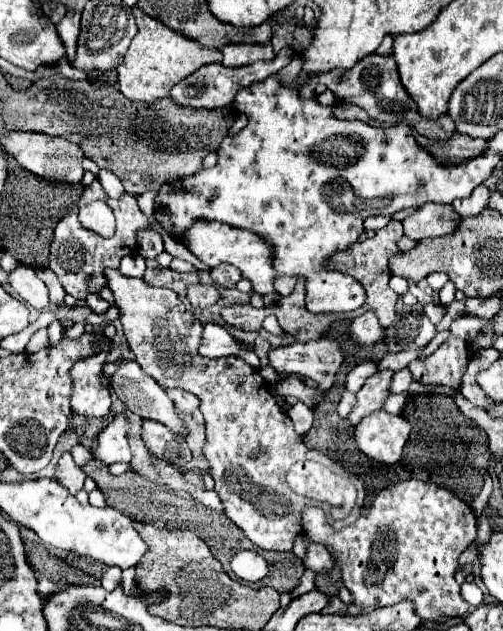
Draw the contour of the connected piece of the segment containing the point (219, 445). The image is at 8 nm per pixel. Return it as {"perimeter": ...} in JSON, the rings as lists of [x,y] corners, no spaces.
{"perimeter":[[[106,269],[104,275],[108,277],[108,287],[114,295],[114,305],[120,311],[120,323],[124,327],[126,341],[134,353],[136,363],[156,379],[156,383],[164,389],[180,387],[200,399],[200,411],[206,421],[208,439],[204,445],[204,455],[210,463],[210,475],[216,481],[214,491],[224,503],[224,513],[236,523],[254,545],[264,551],[292,551],[294,539],[302,533],[300,529],[300,513],[308,507],[308,501],[294,491],[286,483],[286,473],[296,461],[316,461],[330,471],[344,475],[346,471],[334,463],[328,456],[314,449],[306,449],[300,435],[296,435],[290,417],[280,409],[274,395],[270,395],[266,381],[260,377],[256,369],[246,365],[242,359],[224,357],[224,359],[206,359],[198,355],[202,323],[192,317],[184,309],[184,303],[176,297],[170,289],[150,287],[142,279],[124,277],[118,269]]]}

